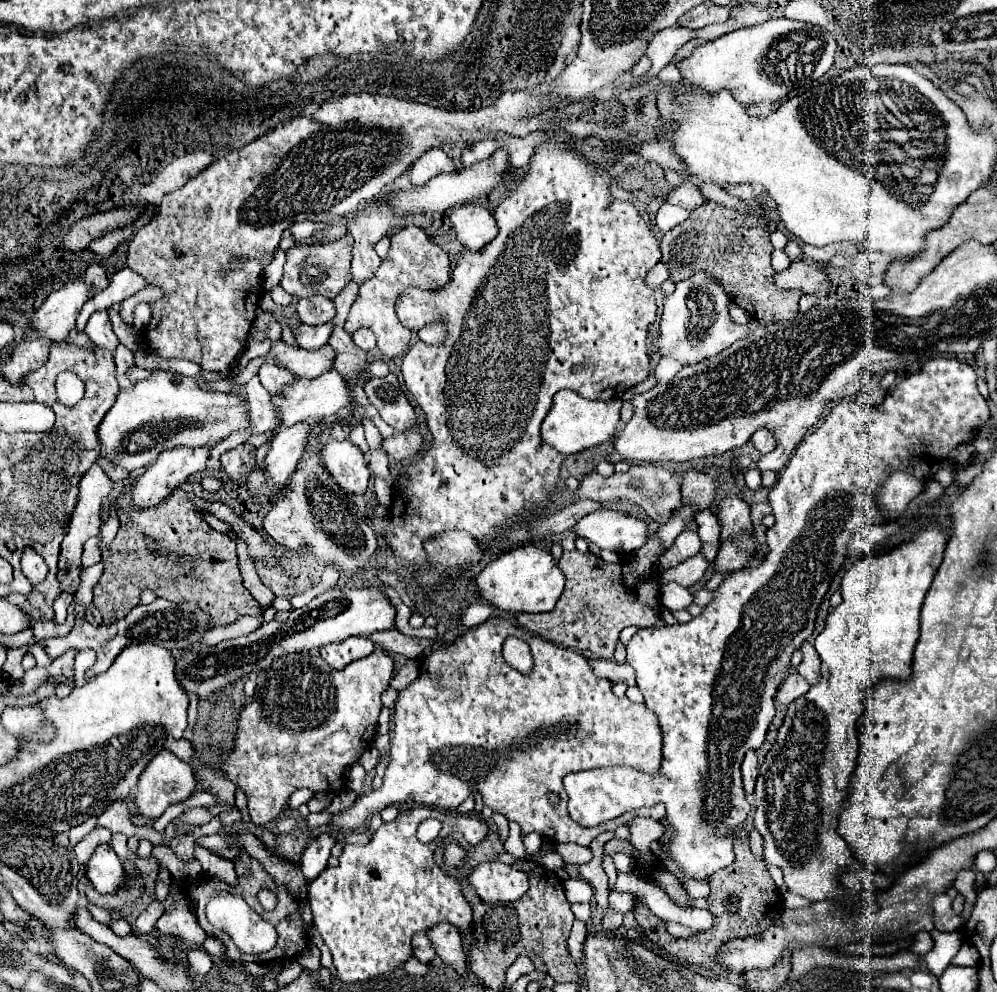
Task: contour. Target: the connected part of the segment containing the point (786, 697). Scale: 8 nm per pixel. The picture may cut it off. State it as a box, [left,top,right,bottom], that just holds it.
[776,672,810,704]

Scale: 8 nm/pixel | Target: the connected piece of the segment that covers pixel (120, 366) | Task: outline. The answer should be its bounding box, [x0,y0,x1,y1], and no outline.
[114,343,134,374]

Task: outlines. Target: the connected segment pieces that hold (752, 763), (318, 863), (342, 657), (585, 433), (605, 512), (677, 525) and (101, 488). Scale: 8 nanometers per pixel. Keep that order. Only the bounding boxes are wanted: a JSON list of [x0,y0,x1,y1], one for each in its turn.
[[742,750,758,804],[300,834,336,882],[320,636,376,670],[542,390,622,456],[574,508,648,552],[656,504,696,548],[60,464,114,594]]

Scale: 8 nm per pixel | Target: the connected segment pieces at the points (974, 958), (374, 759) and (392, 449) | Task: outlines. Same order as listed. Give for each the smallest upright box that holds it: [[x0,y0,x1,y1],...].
[[952,942,980,966],[360,748,380,772],[380,430,422,460]]

